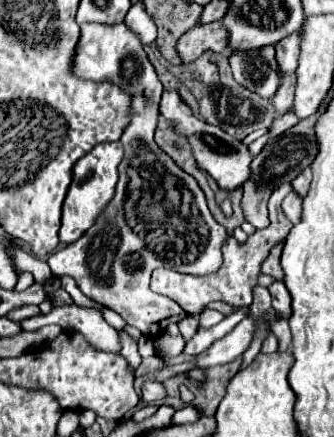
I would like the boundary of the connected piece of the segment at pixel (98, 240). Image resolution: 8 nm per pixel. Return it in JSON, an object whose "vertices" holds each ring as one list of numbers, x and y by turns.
{"vertices":[[85,23,81,25,81,41,75,55,73,73,81,79,89,81,111,81,117,83,121,89,133,95,133,113,131,123,125,129,121,143,125,147,125,157,119,165,119,183,113,201,101,213,97,223,75,243,63,247,63,251,55,251,49,255,47,263,51,267,53,277,73,277,77,287,91,299,99,301,101,305,115,309,127,325,141,329,145,337,155,337,167,329,167,323,179,323,187,317,187,313,169,297,161,297,151,293,149,281,151,273,159,267,169,267,179,273,193,273,193,275,209,275,221,267,221,247,227,241,229,233,223,225,219,225,205,201,205,195,197,181,181,171,173,159,163,153,157,143,153,141,153,131,159,117,159,101,163,93,163,85,155,73,155,67,147,59,143,43,133,31,125,25,101,25,101,23]]}

